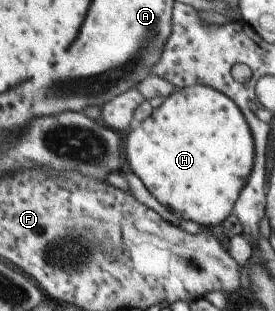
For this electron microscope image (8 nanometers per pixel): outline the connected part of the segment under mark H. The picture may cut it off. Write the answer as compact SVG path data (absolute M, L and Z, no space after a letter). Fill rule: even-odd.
M192 85L182 87L181 89L174 89L172 94L169 94L166 99L156 109L152 109L150 116L143 120L137 127L129 128L129 130L122 135L123 138L123 157L125 158L126 169L132 174L136 174L140 178L140 182L144 184L144 188L164 206L168 208L174 216L182 218L182 220L192 220L198 222L204 229L210 226L218 226L230 216L233 210L234 203L239 195L239 190L246 184L247 178L250 176L253 160L255 157L255 144L252 138L251 130L244 115L240 109L228 98L225 94L214 90L213 88L204 85Z

